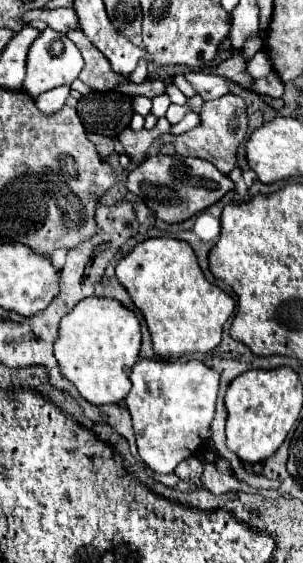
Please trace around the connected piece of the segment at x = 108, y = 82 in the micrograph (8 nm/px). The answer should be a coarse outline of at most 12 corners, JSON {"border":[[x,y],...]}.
{"border":[[81,29],[66,36],[81,48],[81,82],[93,90],[111,90],[127,82],[113,74],[105,56]]}

